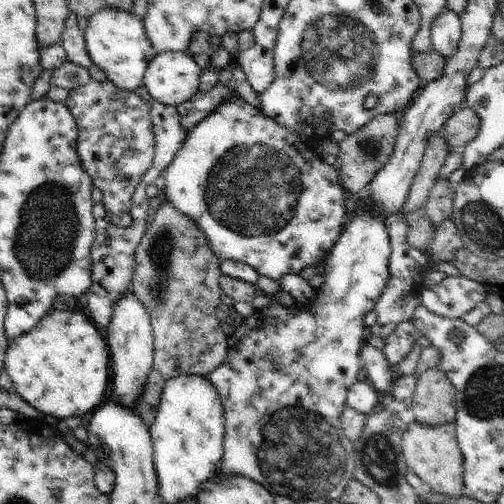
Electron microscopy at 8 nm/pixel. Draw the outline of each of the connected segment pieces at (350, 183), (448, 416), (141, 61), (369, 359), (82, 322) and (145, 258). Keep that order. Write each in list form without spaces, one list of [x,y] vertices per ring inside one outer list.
[[[396,113],[375,116],[360,130],[346,135],[339,142],[340,156],[337,157],[335,167],[339,170],[339,179],[345,188],[347,196],[358,194],[368,187],[372,179],[389,163],[395,149],[395,142],[399,133],[401,122]]]
[[[429,368],[418,377],[410,404],[415,420],[433,427],[452,423],[457,411],[456,393],[443,370]]]
[[[105,7],[96,11],[88,20],[84,36],[91,61],[105,72],[107,80],[112,81],[116,87],[125,91],[133,91],[136,88],[140,88],[143,85],[148,63],[156,56],[156,52],[146,36],[141,19],[127,11],[119,11],[117,7]]]
[[[364,343],[361,353],[363,368],[368,372],[368,381],[380,394],[392,388],[397,377],[397,371],[386,358],[386,355],[378,348]]]
[[[50,309],[48,314],[26,334],[20,335],[8,345],[4,370],[15,386],[16,392],[29,405],[35,406],[44,416],[62,419],[81,417],[92,413],[106,400],[109,393],[111,356],[105,333],[83,310],[59,311]]]
[[[166,199],[141,238],[135,261],[132,292],[150,317],[153,368],[166,380],[184,375],[207,377],[224,362],[228,337],[216,317],[223,293],[219,285],[221,260],[212,252],[203,230]]]

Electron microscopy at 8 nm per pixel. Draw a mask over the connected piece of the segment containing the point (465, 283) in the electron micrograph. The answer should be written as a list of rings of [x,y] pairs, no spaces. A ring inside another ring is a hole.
[[[448,275],[439,284],[422,290],[422,303],[430,312],[449,319],[461,319],[480,302],[484,302],[490,291],[488,286],[465,275]]]

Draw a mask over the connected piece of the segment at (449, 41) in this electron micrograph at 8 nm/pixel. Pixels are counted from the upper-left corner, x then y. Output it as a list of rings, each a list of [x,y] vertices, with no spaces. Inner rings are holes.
[[[447,6],[432,21],[430,25],[433,50],[448,58],[456,52],[461,37],[461,16]]]

